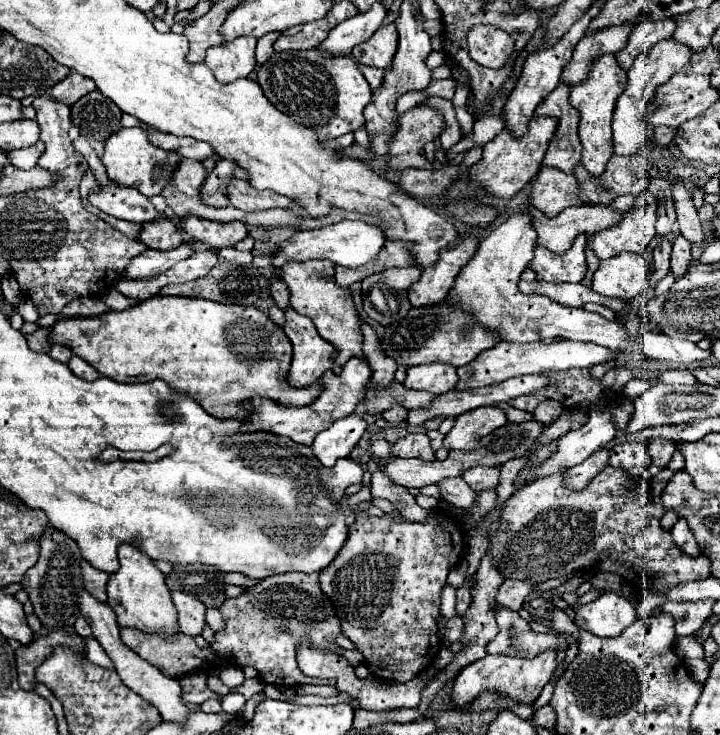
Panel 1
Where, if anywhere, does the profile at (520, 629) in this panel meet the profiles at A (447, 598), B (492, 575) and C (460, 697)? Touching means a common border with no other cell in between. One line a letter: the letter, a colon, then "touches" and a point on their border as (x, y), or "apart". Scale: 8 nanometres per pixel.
A: apart
B: touches (496, 633)
C: touches (522, 657)

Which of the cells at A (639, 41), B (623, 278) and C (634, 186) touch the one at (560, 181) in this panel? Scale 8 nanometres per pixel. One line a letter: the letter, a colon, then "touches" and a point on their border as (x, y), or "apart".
A: apart
B: apart
C: touches (579, 188)

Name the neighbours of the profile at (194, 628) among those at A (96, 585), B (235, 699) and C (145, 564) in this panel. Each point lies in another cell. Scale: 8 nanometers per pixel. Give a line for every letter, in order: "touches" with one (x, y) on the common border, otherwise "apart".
A: apart
B: apart
C: touches (175, 609)

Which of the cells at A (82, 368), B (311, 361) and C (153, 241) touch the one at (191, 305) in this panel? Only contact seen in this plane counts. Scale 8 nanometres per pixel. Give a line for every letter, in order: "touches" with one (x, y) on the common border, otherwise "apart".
A: touches (89, 363)
B: touches (291, 362)
C: apart

